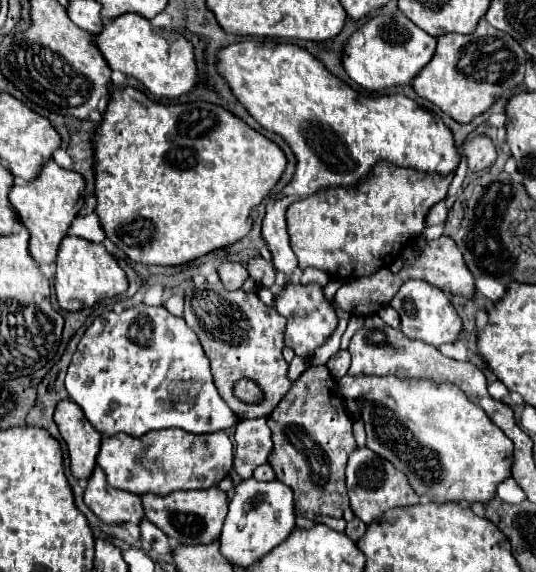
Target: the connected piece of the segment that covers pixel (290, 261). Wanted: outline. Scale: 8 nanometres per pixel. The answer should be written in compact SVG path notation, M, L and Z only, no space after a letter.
M240 41L232 43L216 53L216 69L230 87L232 95L244 109L268 131L280 135L292 149L296 157L296 171L292 181L266 205L266 215L262 221L262 237L272 253L272 263L278 271L292 275L298 267L296 255L288 245L286 211L294 199L304 199L320 191L320 187L344 187L348 183L364 177L372 165L382 159L398 167L412 167L424 173L448 175L456 171L460 157L452 139L450 129L438 119L436 113L418 107L412 99L402 93L368 97L358 95L350 85L334 77L312 53L306 49L286 43L286 41Z

